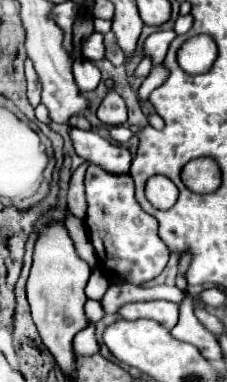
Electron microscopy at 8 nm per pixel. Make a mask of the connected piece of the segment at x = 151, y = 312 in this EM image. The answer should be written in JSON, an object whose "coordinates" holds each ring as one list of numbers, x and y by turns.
{"coordinates":[[152,300,152,302,130,302,124,304,118,314,124,320,134,320,134,318,150,318,166,326,168,330,176,326,178,322,178,304,166,302,166,300]]}

